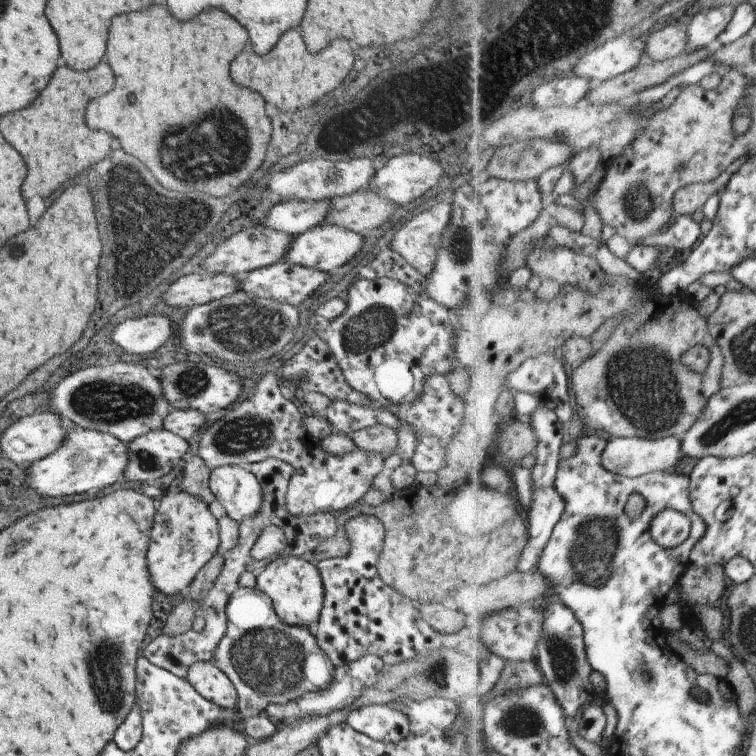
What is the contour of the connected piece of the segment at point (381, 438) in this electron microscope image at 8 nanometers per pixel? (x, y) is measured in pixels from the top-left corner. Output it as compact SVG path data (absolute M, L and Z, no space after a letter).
M374 425L350 434L358 449L375 452L388 458L395 452L398 444L398 433L384 425Z

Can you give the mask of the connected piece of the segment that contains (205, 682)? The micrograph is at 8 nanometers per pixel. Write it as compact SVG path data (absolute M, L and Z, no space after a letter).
M212 660L192 664L185 679L206 700L217 704L221 709L235 711L238 702L237 690Z

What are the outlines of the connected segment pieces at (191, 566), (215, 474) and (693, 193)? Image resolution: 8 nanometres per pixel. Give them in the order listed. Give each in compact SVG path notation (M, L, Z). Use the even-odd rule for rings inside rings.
M183 490L164 493L157 503L147 550L148 570L158 591L172 596L184 593L198 571L217 554L219 522L201 499Z
M224 465L210 471L209 487L235 523L257 515L263 503L259 480L246 468Z
M746 154L744 158L738 158L718 180L699 182L698 184L681 188L675 196L676 212L680 215L692 217L696 212L704 210L708 201L716 196L716 194L725 190L731 177L752 155L753 154Z

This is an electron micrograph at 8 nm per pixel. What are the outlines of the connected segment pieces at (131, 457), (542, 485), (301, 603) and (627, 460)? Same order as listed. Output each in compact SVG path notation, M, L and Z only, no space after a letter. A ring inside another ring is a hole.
M162 428L137 436L127 444L127 465L124 480L146 484L166 476L182 462L188 441Z
M541 404L531 416L531 422L533 429L539 438L539 448L536 450L537 462L532 469L533 472L533 504L529 513L529 519L531 520L531 539L527 549L522 553L519 570L522 573L529 573L539 566L544 549L550 542L552 535L554 534L556 525L562 520L564 513L567 509L567 500L559 493L559 490L555 487L558 471L560 470L560 463L563 461L560 452L562 452L562 446L564 446L564 424L558 413L548 405Z
M282 554L269 560L266 568L258 575L256 588L273 602L276 614L290 626L313 628L316 625L324 600L324 587L315 561L306 561L299 556Z
M615 437L603 456L608 470L627 477L641 477L656 471L670 470L684 456L682 437L646 439L640 437Z

